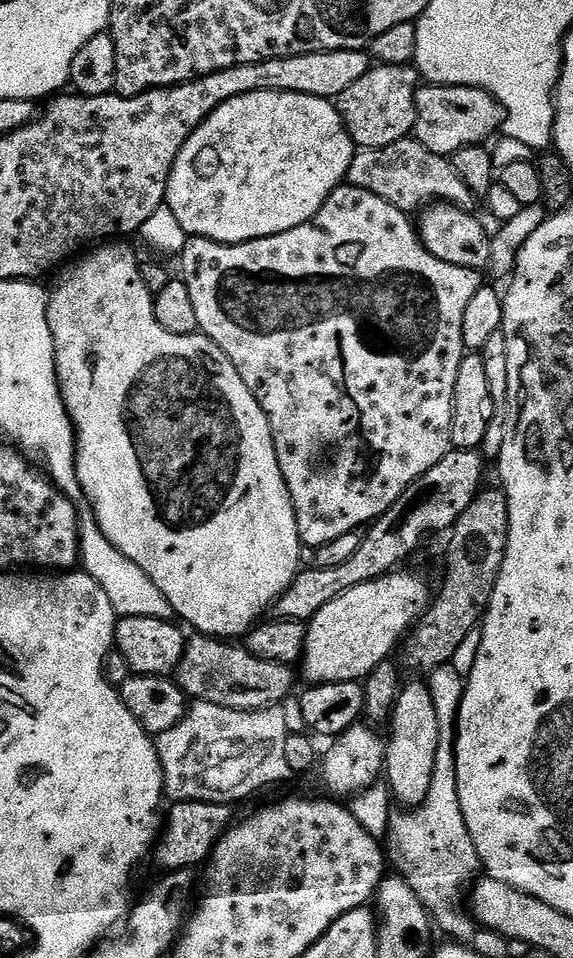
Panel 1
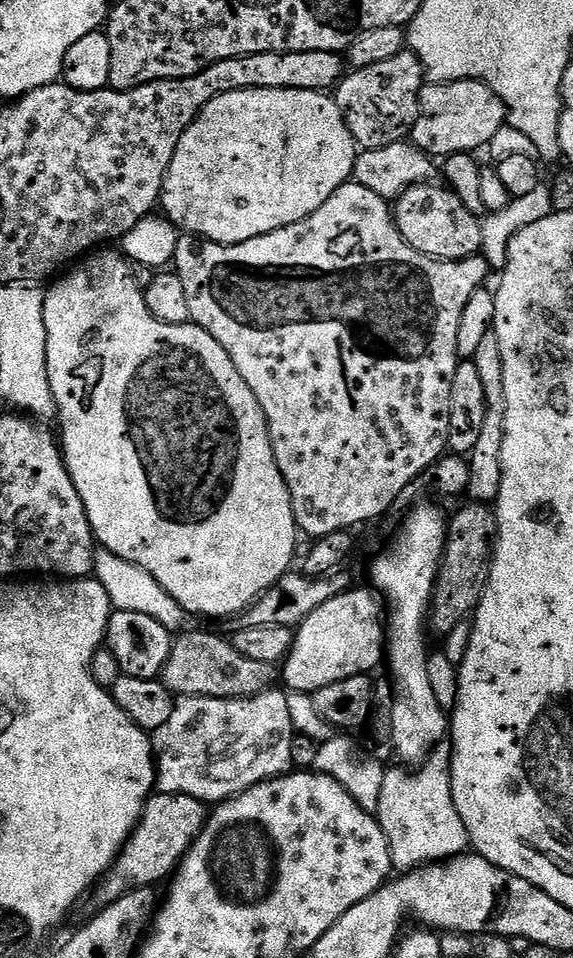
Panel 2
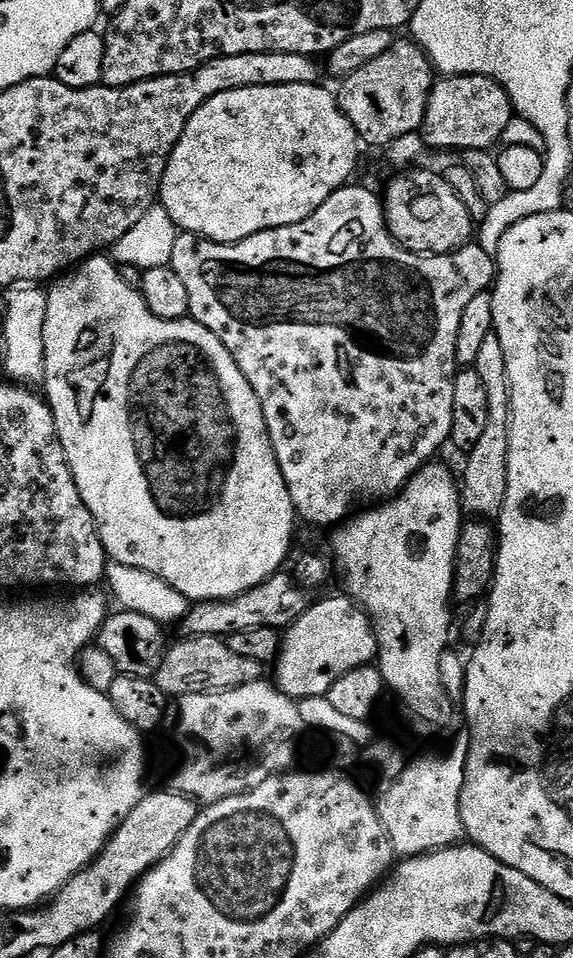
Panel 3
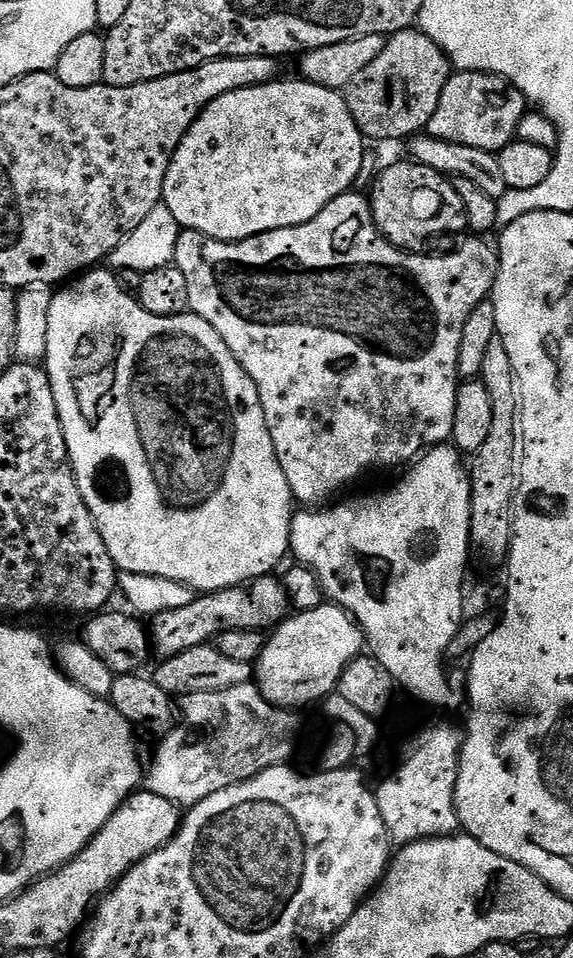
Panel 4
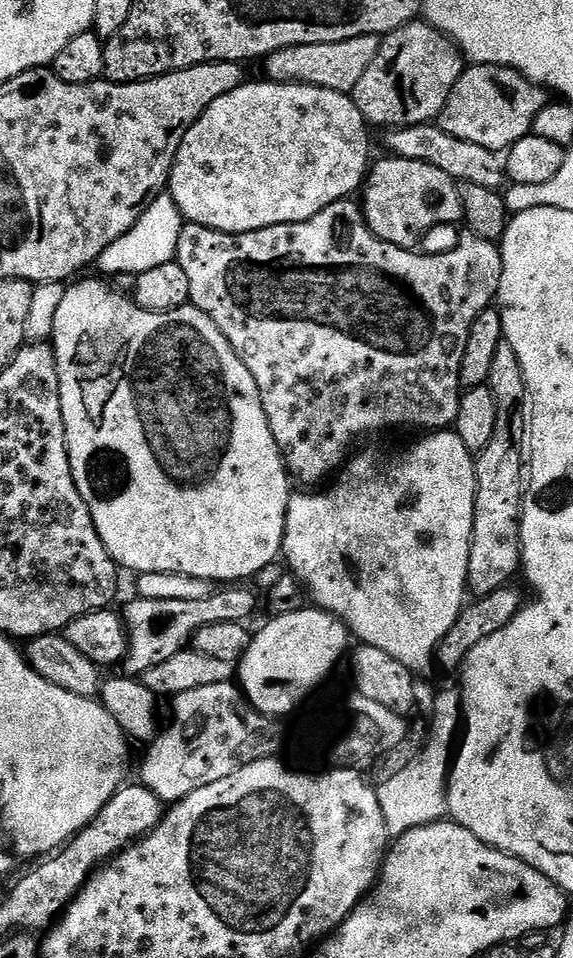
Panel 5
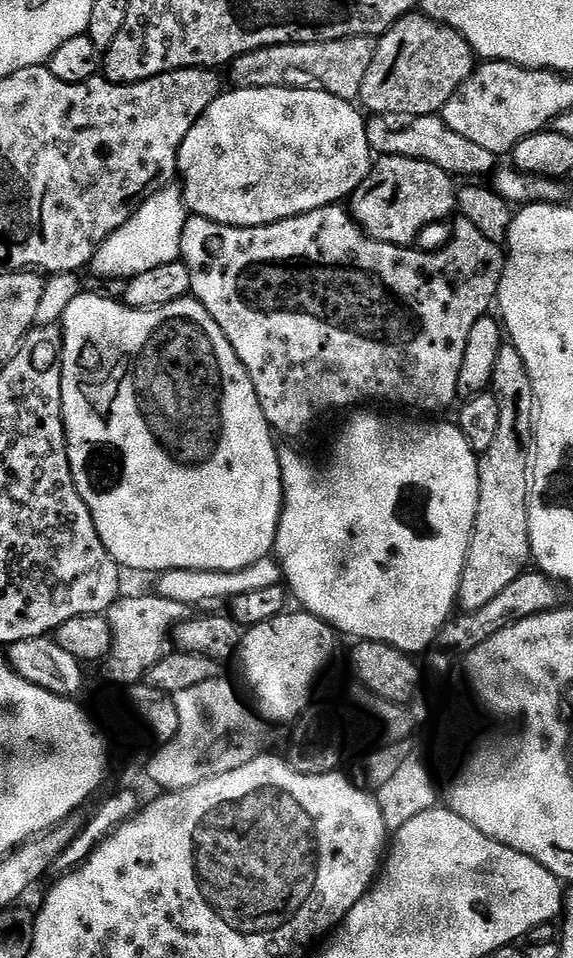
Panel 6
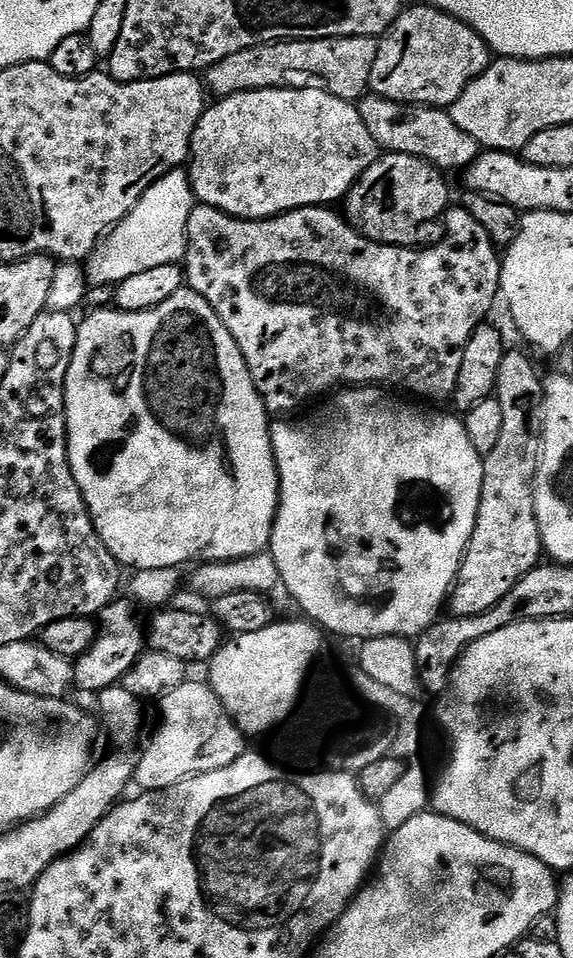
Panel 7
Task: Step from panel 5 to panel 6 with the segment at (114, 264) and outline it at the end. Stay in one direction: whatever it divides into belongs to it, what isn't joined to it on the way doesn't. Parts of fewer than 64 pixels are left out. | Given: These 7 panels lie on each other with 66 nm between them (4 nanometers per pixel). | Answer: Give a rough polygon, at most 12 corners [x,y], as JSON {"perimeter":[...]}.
{"perimeter":[[160,188],[94,254],[90,272],[128,280],[180,260],[189,218]]}

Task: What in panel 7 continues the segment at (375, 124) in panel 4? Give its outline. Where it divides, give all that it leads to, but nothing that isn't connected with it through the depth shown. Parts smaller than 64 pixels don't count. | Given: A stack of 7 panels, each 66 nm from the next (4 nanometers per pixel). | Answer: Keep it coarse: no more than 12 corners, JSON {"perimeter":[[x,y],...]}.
{"perimeter":[[417,3],[378,40],[370,88],[451,109],[492,63],[466,22]]}

